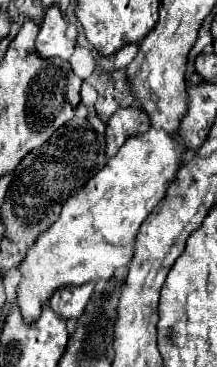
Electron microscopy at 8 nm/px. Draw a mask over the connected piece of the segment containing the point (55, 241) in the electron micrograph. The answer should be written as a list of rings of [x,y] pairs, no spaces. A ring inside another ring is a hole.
[[[149,129],[145,135],[139,137],[129,137],[127,143],[119,149],[119,153],[107,161],[107,165],[87,181],[87,185],[75,193],[67,203],[63,205],[63,211],[59,219],[47,229],[39,239],[27,249],[27,255],[23,263],[19,265],[21,271],[21,281],[17,285],[17,307],[23,315],[23,323],[35,323],[37,317],[41,315],[41,307],[49,297],[61,289],[61,287],[71,287],[71,285],[83,285],[83,283],[97,283],[97,281],[107,281],[115,269],[127,267],[133,257],[133,247],[135,247],[135,237],[141,227],[141,223],[149,217],[153,207],[165,197],[167,187],[171,185],[181,157],[185,153],[185,145],[181,143],[179,137],[167,135],[163,129]]]

